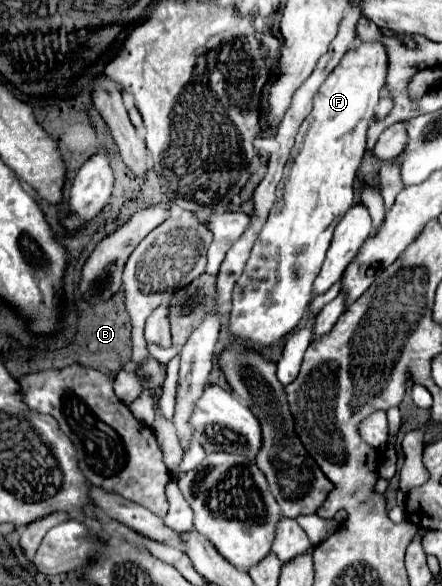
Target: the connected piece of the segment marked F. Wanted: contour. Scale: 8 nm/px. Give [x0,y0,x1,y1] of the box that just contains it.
[230,41,388,345]

